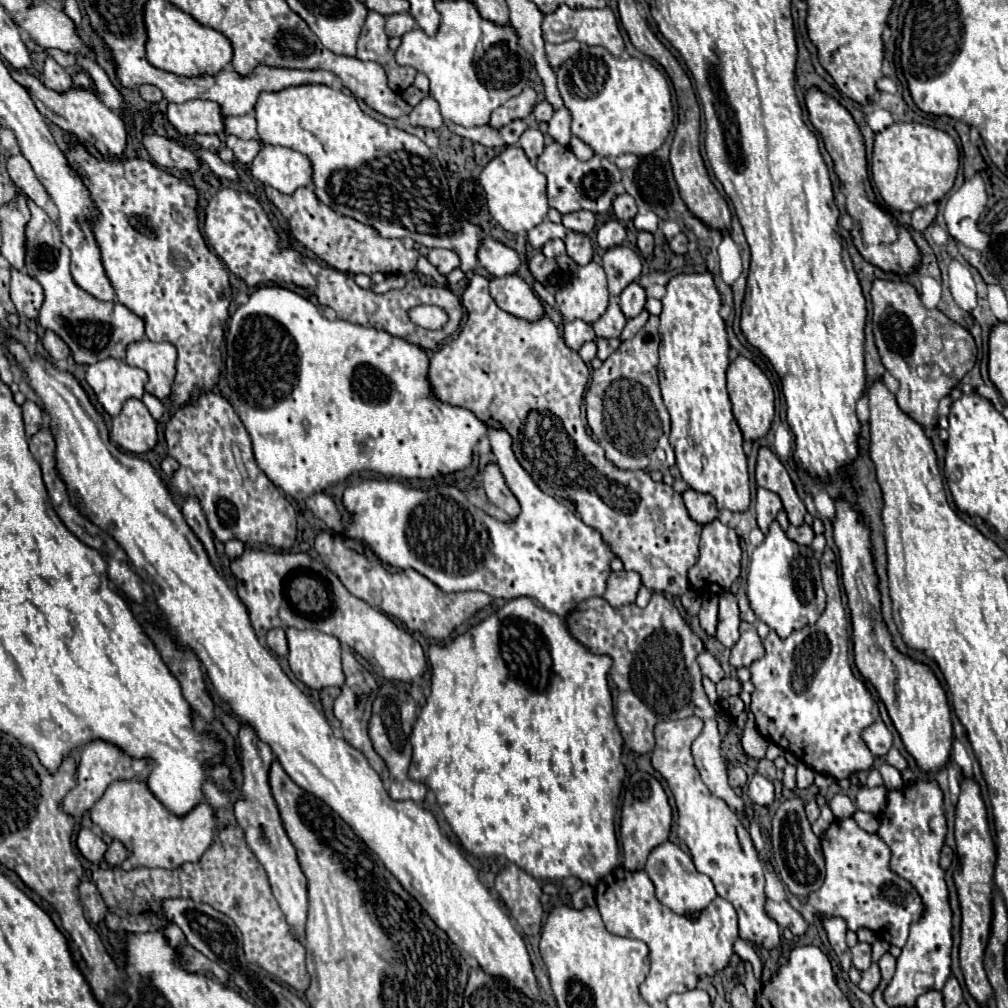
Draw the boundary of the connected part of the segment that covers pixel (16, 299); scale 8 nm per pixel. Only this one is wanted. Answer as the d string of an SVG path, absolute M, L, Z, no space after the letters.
M12 270L12 282L10 282L10 298L16 306L16 310L28 318L36 318L38 310L42 306L44 294L42 286L36 278L22 270Z

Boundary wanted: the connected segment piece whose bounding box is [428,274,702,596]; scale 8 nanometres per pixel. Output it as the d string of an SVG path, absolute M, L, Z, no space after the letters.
M474 274L474 278L470 280L468 288L466 288L464 294L462 294L462 304L464 304L464 308L468 310L468 322L466 322L466 326L460 330L460 334L458 334L454 340L450 340L448 344L444 344L444 346L432 356L432 360L430 360L430 376L428 376L428 378L430 378L430 384L432 384L434 392L436 392L436 396L440 396L440 400L444 400L444 402L448 402L448 404L454 404L454 406L462 406L462 408L472 410L482 422L486 422L486 426L504 428L504 430L512 436L512 450L514 450L514 454L516 454L516 460L518 460L520 466L530 474L530 478L538 484L538 488L540 488L542 492L550 494L550 496L556 496L556 498L558 498L558 496L564 496L566 500L570 500L570 502L576 506L576 510L582 514L582 520L584 520L588 526L596 528L596 530L604 536L604 540L608 540L612 552L624 562L624 570L640 572L642 584L644 584L648 590L652 588L652 590L656 590L656 592L682 596L682 594L690 588L690 584L688 584L688 570L698 562L698 556L700 556L698 542L700 542L702 526L690 518L690 514L688 514L688 510L686 510L686 506L684 506L682 494L678 494L672 486L668 486L668 484L664 484L664 482L654 482L644 470L634 470L634 472L632 472L632 470L620 470L616 464L612 464L612 462L606 458L606 454L604 454L604 450L600 448L600 444L594 442L592 436L588 434L586 422L584 422L584 418L582 418L582 394L584 394L584 388L586 388L586 384L588 384L588 368L586 368L586 364L582 362L582 358L578 356L578 352L566 346L566 342L560 338L556 326L552 324L552 320L550 320L548 316L540 318L538 322L526 322L526 320L514 318L514 316L510 316L508 312L500 310L498 304L494 302L494 298L490 296L488 284L490 284L490 282L488 282L484 276Z

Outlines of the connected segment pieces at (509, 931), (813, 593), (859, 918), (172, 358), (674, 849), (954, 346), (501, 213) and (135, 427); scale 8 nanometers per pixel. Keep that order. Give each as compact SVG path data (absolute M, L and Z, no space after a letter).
M14 338L8 340L8 348L16 358L16 362L26 370L30 386L40 396L42 406L48 410L52 422L56 424L54 432L56 460L58 470L62 472L62 478L68 484L72 504L76 504L76 508L80 508L84 516L88 516L94 524L98 524L104 532L108 532L128 554L134 572L144 582L150 582L154 586L156 602L164 610L178 640L182 642L182 646L188 646L196 652L220 698L230 704L236 716L254 726L260 740L270 744L272 752L280 760L286 774L300 788L324 800L336 814L340 814L340 818L356 832L360 840L366 842L366 846L374 854L378 854L378 858L394 874L394 878L398 878L404 890L418 900L418 904L428 912L428 916L436 922L436 926L442 928L456 946L462 946L466 954L474 956L486 974L500 976L508 982L512 990L526 994L532 1000L538 1000L540 988L536 974L532 970L532 960L526 950L524 938L512 924L510 916L504 912L500 902L494 900L490 890L480 882L478 872L468 864L460 848L452 844L446 836L442 836L432 812L412 800L392 800L380 776L372 770L364 754L352 748L346 740L336 738L332 734L332 728L326 722L324 714L318 712L314 704L308 700L308 696L304 696L302 690L282 672L278 660L264 646L260 646L250 626L246 606L210 564L200 540L188 528L182 512L172 502L156 470L138 456L122 454L110 442L102 416L90 404L86 392L72 374L54 368L46 360L32 360L30 352Z
M774 520L764 542L756 546L750 556L746 594L756 616L776 630L780 638L788 638L792 630L814 624L826 606L826 596L812 546L802 546L790 540L778 520Z
M854 818L834 820L822 836L822 852L826 858L826 880L818 892L812 892L808 896L808 904L812 904L816 912L842 916L848 922L848 930L856 932L858 928L870 928L876 934L876 938L886 940L892 946L904 948L908 940L908 928L914 922L918 922L924 914L924 902L922 902L922 896L908 880L904 880L902 876L890 870L890 852L888 852L888 846L880 840L880 836L862 830L854 822Z
M142 338L140 342L128 346L126 364L146 370L150 378L146 392L158 400L166 400L170 396L176 374L176 348L170 342L152 342L148 338Z
M670 840L662 842L660 846L656 846L648 860L646 860L646 874L650 876L650 880L656 886L656 898L668 906L672 912L676 914L696 914L700 910L704 910L708 906L708 902L712 902L712 898L716 898L716 890L712 880L706 874L700 874L692 862L692 858L682 852L676 844L672 844Z
M874 280L872 284L872 326L874 340L884 368L900 380L896 402L904 414L916 420L926 432L938 426L938 402L972 370L976 344L966 328L952 322L940 310L928 310L908 282Z
M508 146L496 158L492 158L480 174L480 184L486 192L492 218L510 234L528 232L538 226L548 214L546 200L546 176L528 160L520 146Z
M130 398L124 402L122 412L112 418L110 438L122 450L132 454L142 454L156 446L156 420L150 416L142 400Z

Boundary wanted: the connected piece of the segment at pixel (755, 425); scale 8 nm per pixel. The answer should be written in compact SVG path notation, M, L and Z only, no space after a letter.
M736 356L730 362L726 378L728 378L728 394L732 400L732 412L734 412L734 418L740 426L744 438L756 440L756 438L764 436L770 430L770 424L774 418L774 392L772 392L772 384L770 384L768 376L762 372L760 366L756 366L746 356Z

